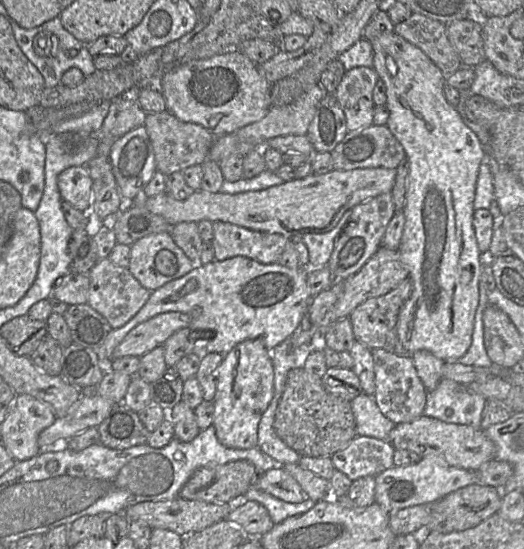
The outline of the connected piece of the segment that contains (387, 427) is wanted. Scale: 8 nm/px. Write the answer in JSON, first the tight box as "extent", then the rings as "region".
{"extent":[351,393,395,440],"region":[[[361,393],[351,400],[357,436],[388,440],[395,423],[383,415],[373,396]]]}

